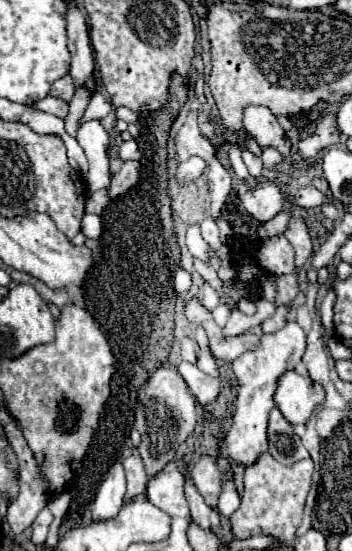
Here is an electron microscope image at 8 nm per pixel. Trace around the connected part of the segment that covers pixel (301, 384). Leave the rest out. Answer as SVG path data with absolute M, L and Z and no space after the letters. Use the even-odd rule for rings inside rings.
M284 371L278 379L274 403L282 415L292 423L306 423L316 405L324 401L324 389L310 377L302 377L296 371Z

